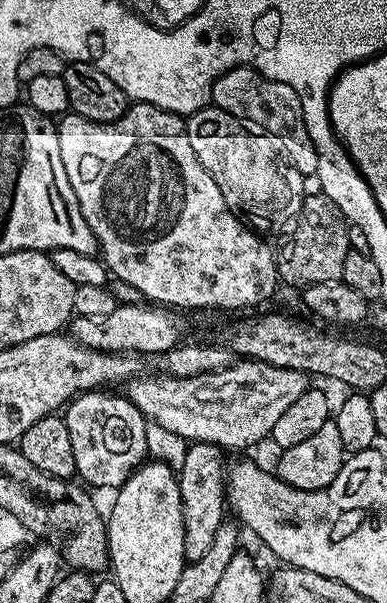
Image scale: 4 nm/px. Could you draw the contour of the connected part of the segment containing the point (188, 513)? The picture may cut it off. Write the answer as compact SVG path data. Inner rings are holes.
M189 443L186 461L178 468L182 519L184 521L184 558L189 563L198 561L208 552L218 533L218 525L226 517L226 462L225 452L217 443Z

